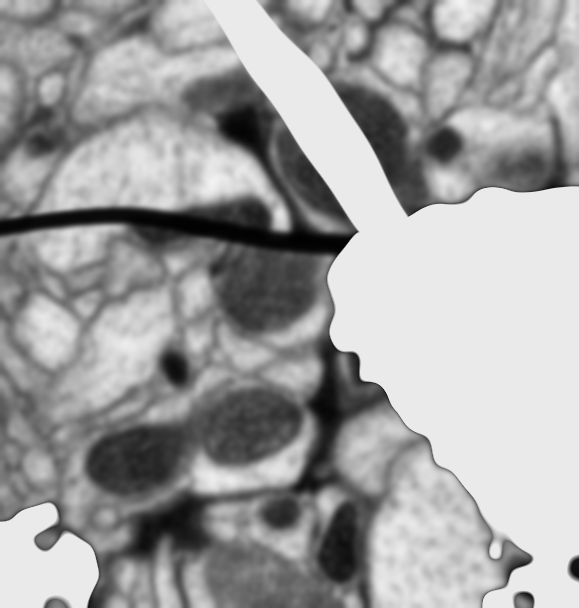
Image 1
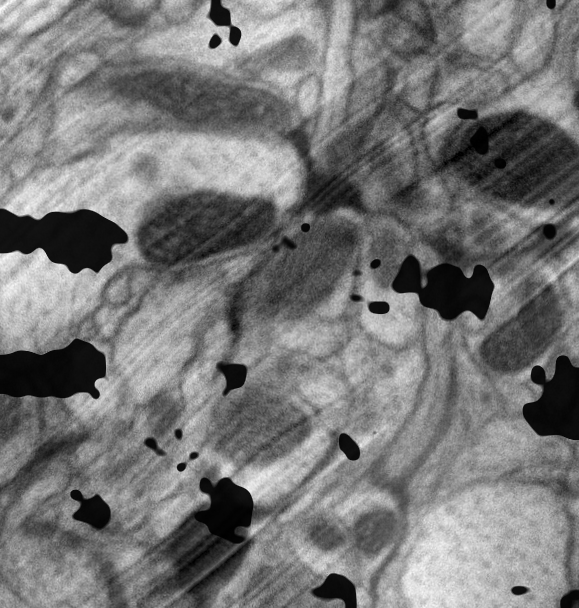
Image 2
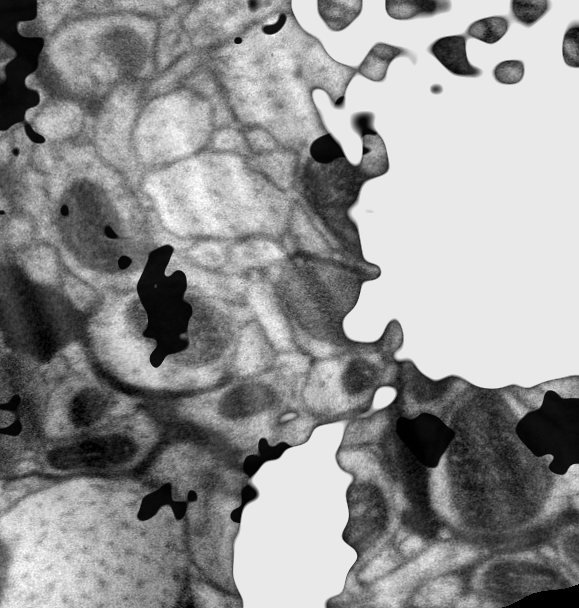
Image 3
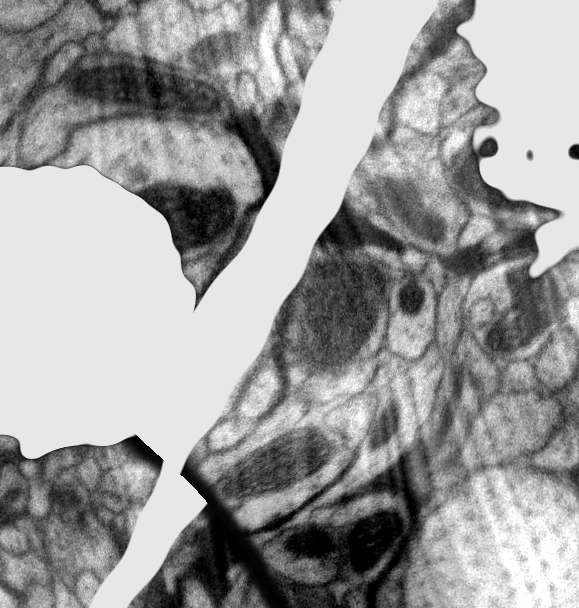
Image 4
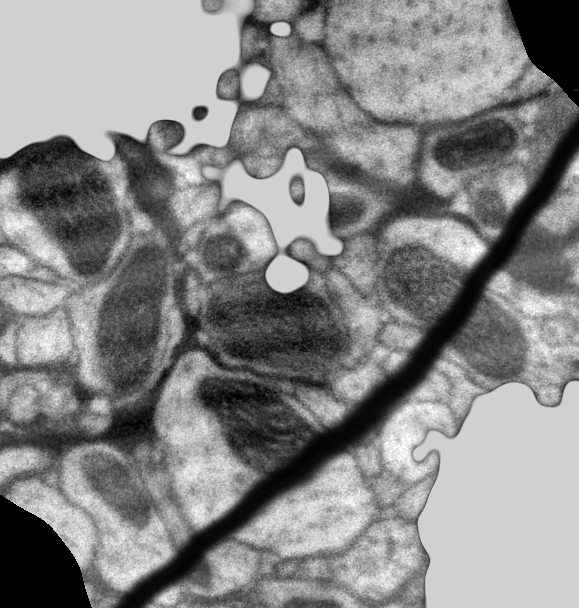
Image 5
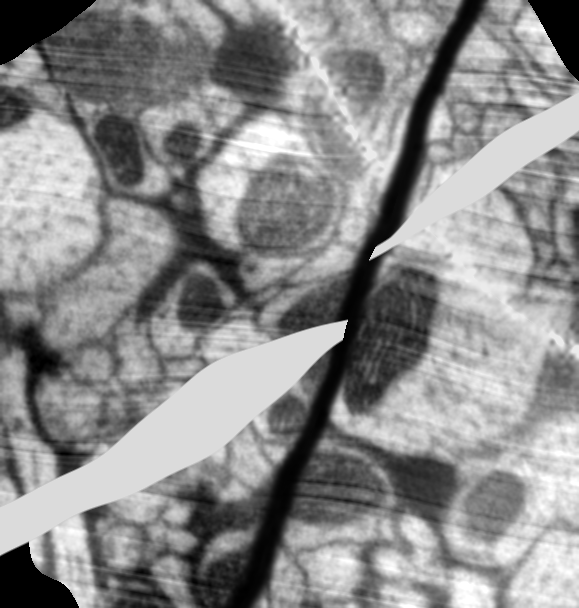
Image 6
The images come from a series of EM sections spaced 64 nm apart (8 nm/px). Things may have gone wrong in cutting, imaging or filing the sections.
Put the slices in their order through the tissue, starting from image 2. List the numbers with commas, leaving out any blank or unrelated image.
2, 4, 3, 5, 6, 1

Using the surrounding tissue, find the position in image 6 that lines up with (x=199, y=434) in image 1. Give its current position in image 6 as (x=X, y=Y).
(x=329, y=172)

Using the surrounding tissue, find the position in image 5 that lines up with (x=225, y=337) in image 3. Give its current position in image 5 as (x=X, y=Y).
(x=391, y=272)

